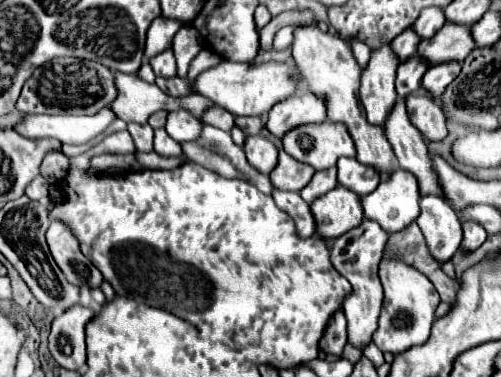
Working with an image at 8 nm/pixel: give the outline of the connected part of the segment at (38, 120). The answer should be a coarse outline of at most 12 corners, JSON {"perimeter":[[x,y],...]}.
{"perimeter":[[116,113],[26,115],[16,131],[82,145],[96,139]]}

